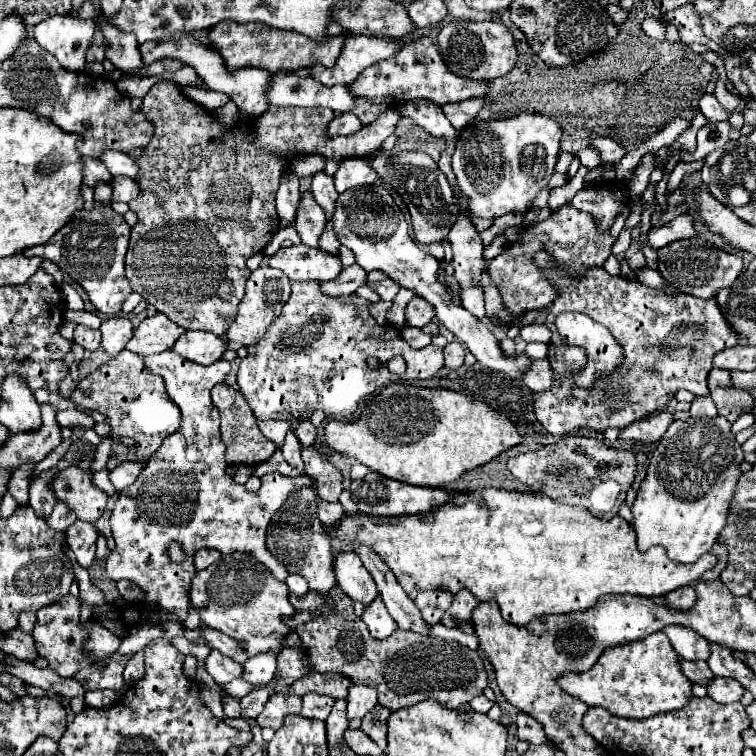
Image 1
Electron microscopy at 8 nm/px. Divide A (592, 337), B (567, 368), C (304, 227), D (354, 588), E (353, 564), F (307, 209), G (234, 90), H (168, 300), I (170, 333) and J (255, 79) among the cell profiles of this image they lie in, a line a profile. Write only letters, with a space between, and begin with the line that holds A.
A
B
C F
D E
G J
H
I

